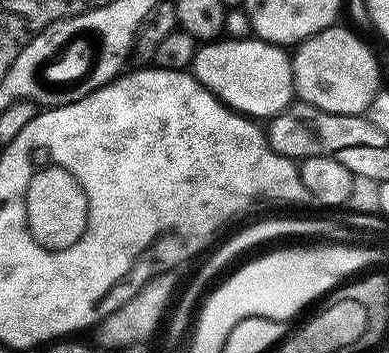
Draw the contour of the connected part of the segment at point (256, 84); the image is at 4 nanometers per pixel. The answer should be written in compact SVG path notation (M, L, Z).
M225 38L204 43L193 58L191 73L230 109L257 120L278 116L295 96L292 59L282 47L264 39Z

